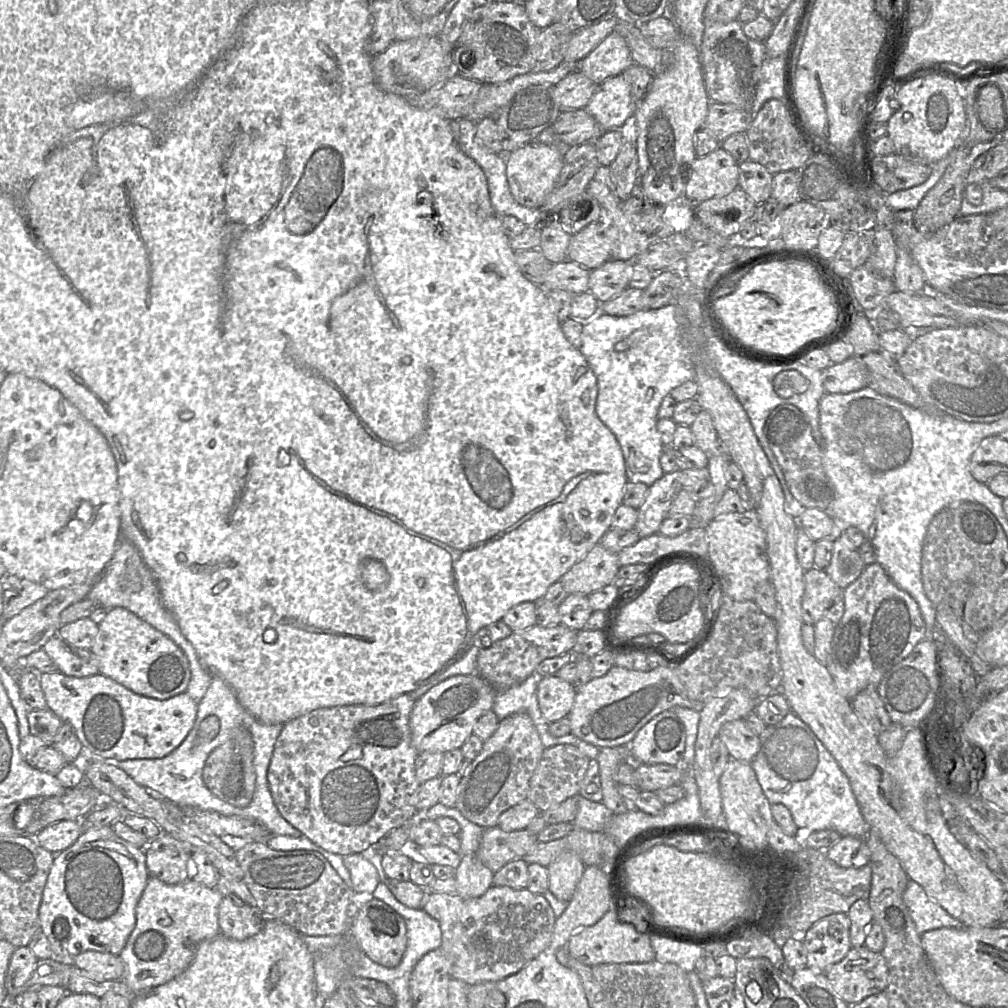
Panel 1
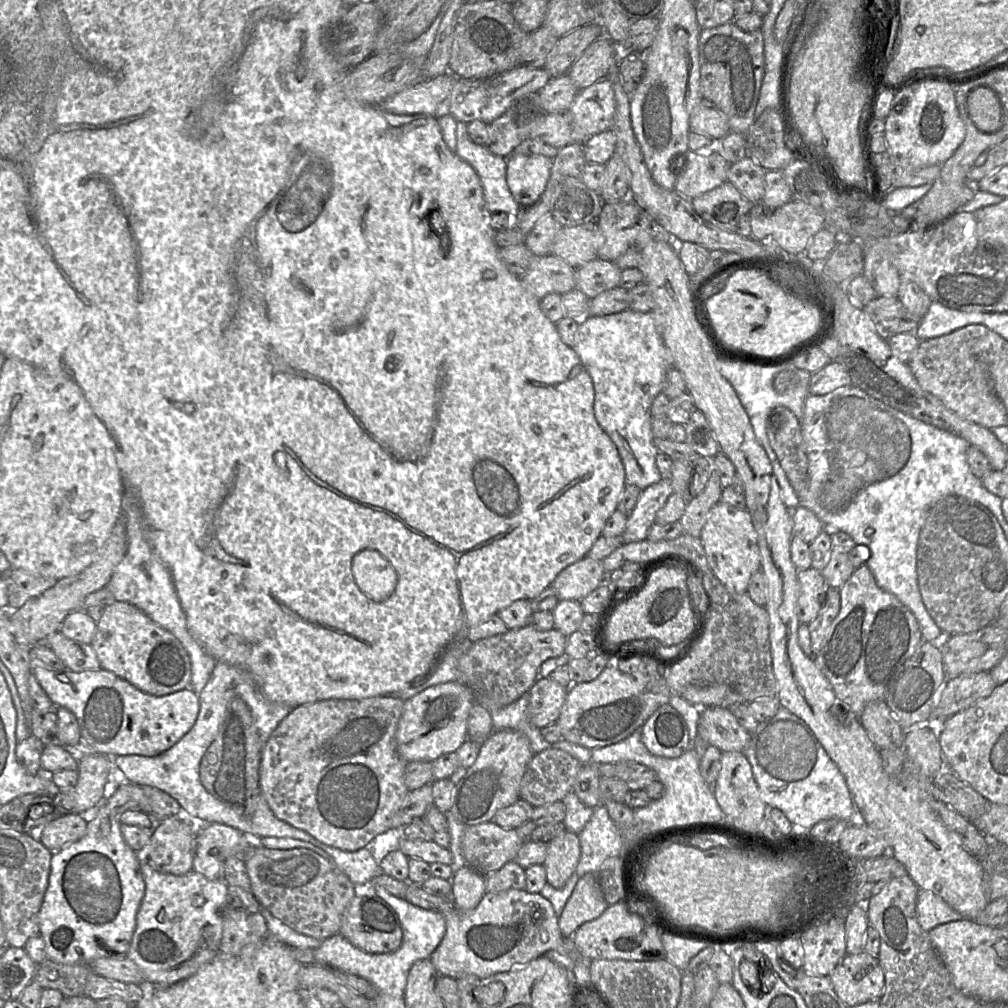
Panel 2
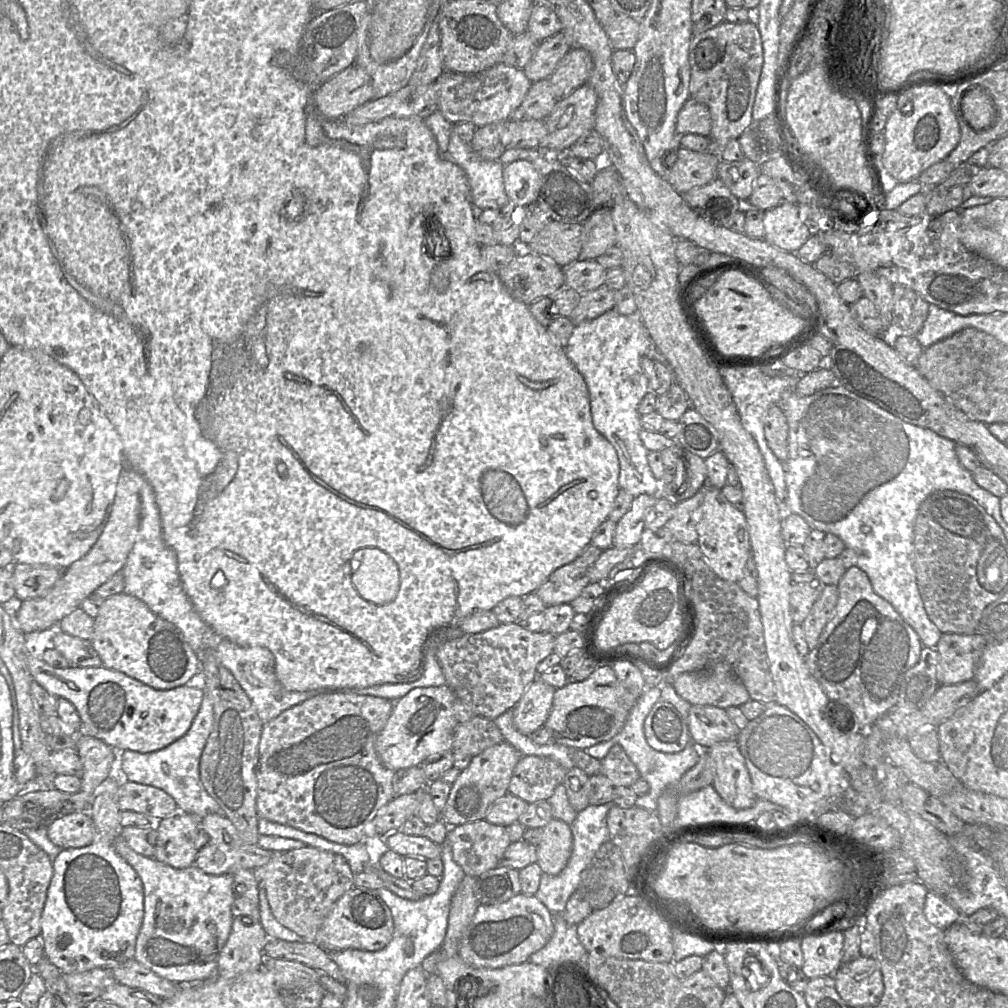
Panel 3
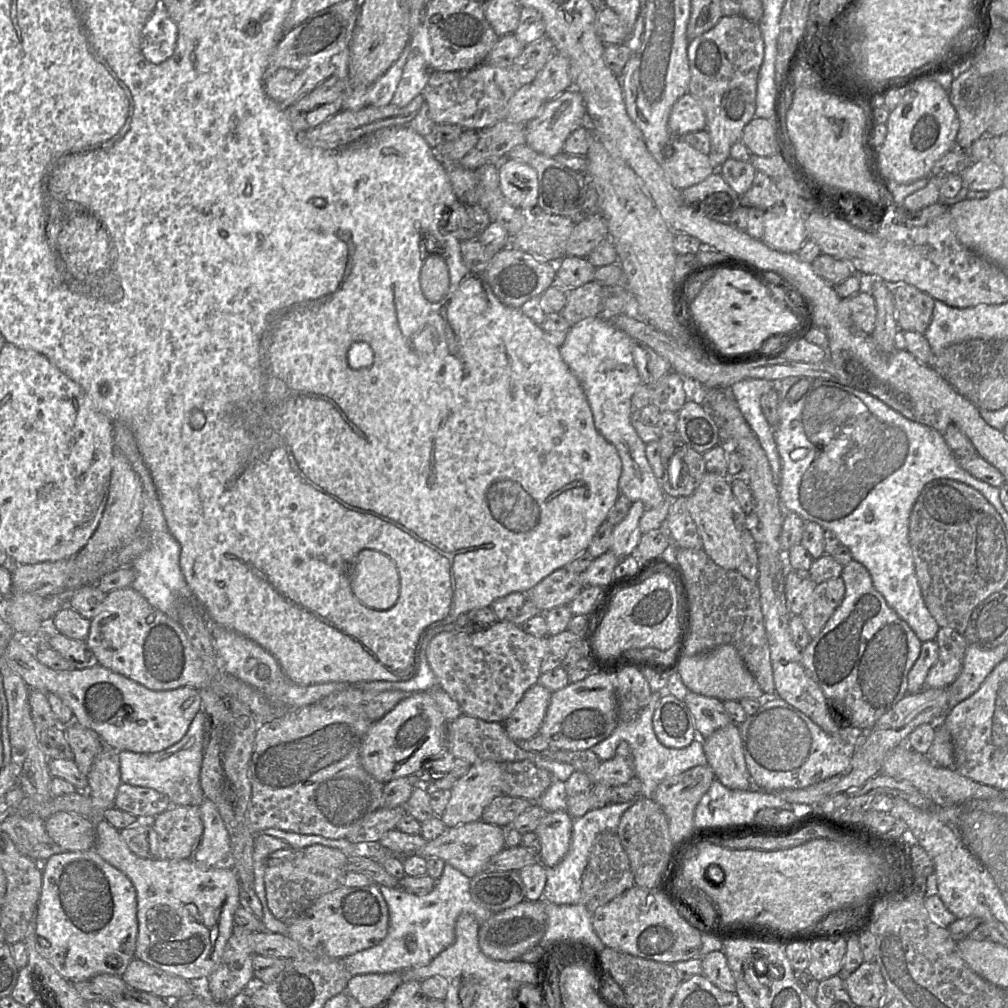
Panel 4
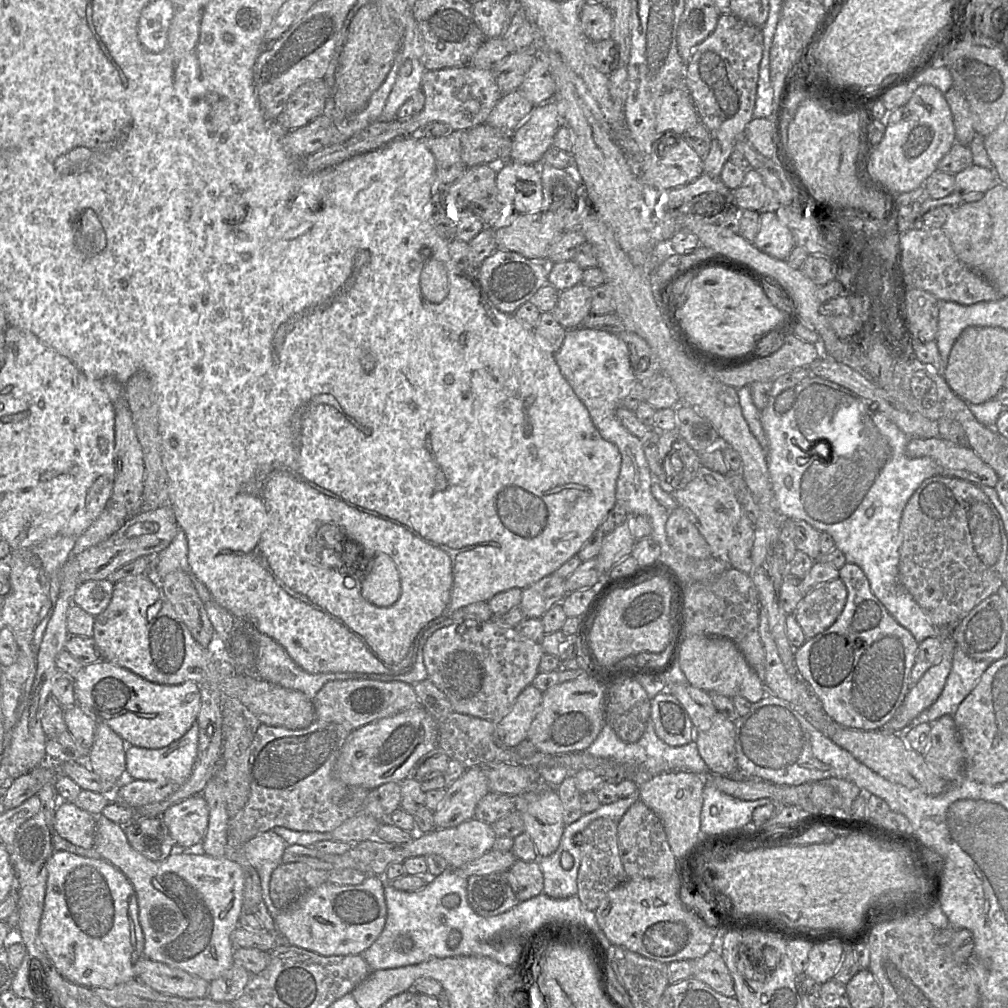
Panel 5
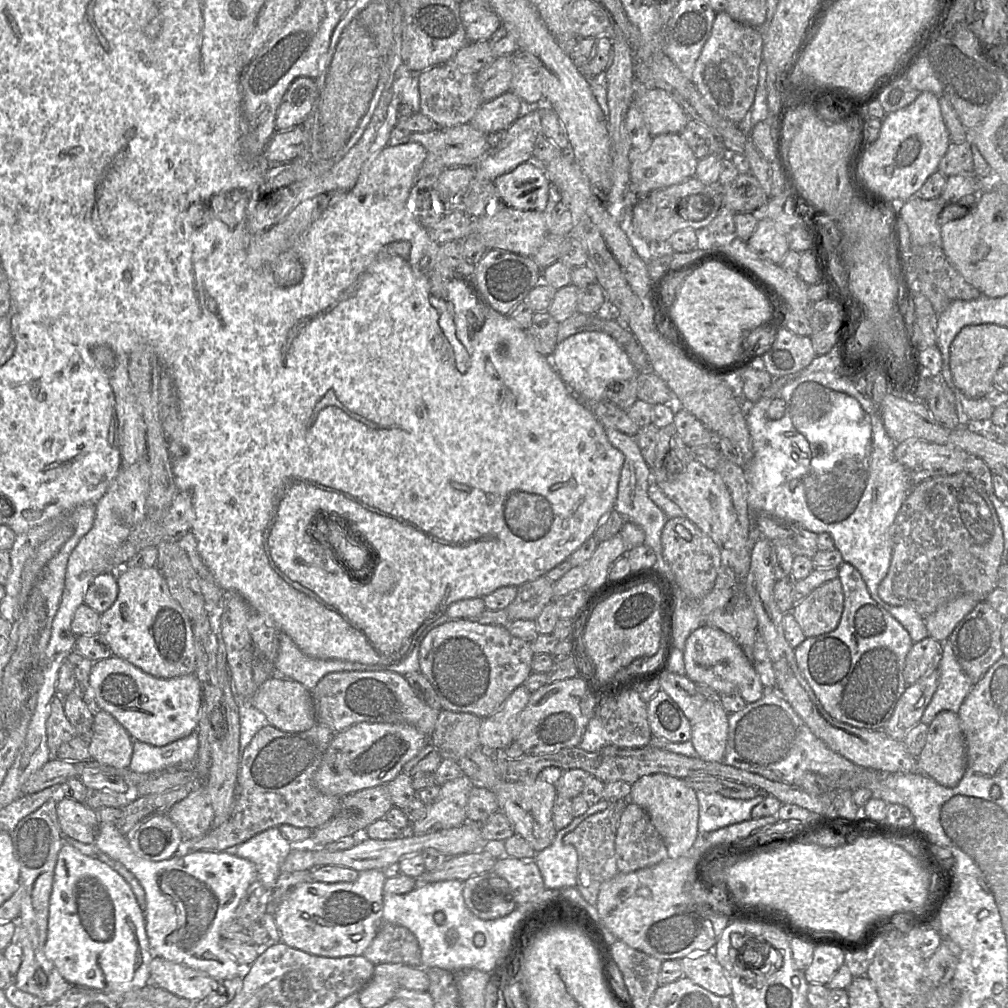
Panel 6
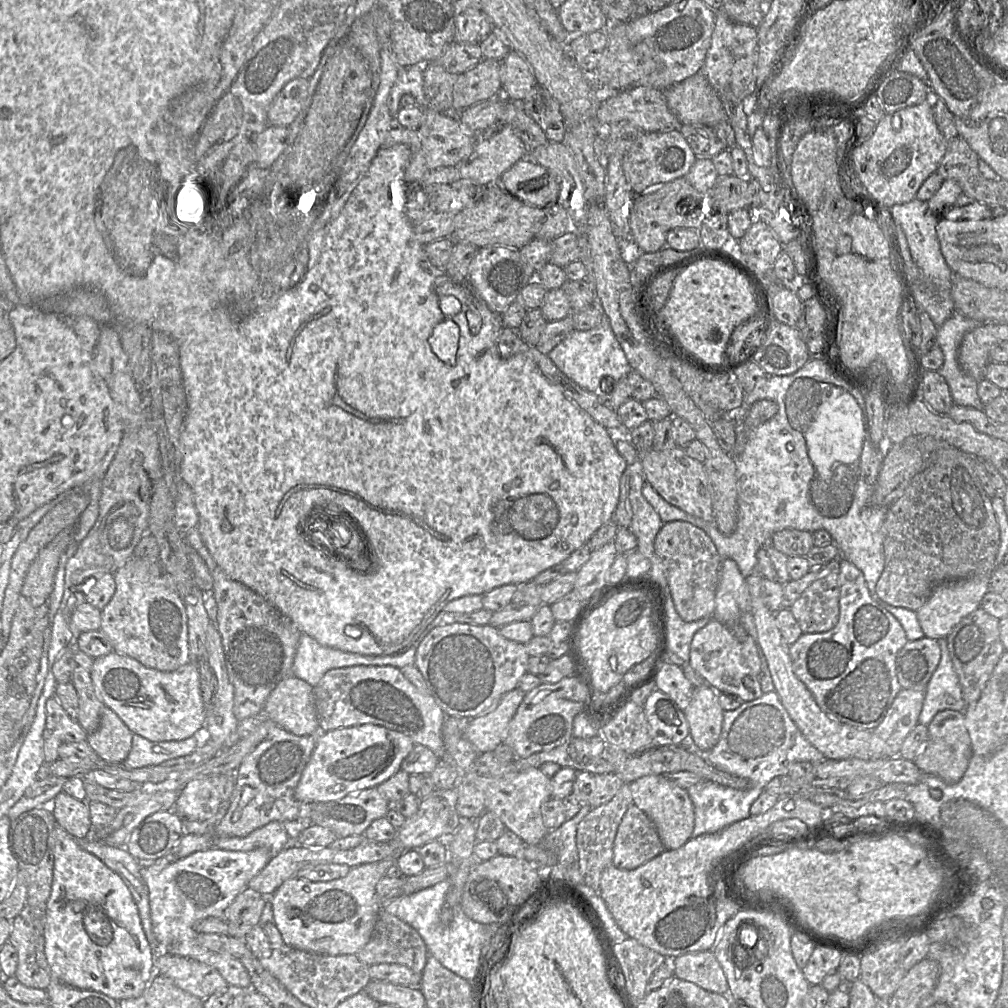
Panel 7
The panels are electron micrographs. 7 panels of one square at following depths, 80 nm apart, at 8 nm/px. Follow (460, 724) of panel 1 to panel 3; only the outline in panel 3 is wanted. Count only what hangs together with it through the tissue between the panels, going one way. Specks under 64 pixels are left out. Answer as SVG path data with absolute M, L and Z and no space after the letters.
M446 685L420 687L394 702L392 713L379 733L375 749L383 765L393 771L418 766L429 757L452 750L453 733L458 724L453 705L454 692Z

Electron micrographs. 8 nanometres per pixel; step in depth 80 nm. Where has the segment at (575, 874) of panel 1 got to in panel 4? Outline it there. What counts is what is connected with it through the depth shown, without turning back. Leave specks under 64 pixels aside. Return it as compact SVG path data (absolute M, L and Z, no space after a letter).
M567 811L546 812L535 829L540 842L538 861L554 867L565 857L571 840L572 818Z

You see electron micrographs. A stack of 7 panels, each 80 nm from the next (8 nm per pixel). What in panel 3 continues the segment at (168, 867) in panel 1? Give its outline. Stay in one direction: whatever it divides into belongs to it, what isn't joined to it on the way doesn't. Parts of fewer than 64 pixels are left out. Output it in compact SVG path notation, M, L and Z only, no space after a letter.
M177 811L157 822L153 858L175 869L185 869L194 864L204 839L200 820L191 814Z

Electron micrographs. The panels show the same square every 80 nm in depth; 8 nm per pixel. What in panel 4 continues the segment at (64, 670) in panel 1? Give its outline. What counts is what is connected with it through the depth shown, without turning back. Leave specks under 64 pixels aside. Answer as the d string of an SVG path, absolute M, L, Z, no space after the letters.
M56 633L49 639L49 645L71 664L72 669L85 669L98 665L98 660L84 640L70 638Z

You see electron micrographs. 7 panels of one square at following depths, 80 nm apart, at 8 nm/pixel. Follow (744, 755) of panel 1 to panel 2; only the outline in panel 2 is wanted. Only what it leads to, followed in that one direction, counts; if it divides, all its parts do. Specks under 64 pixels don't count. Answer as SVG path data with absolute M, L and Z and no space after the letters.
M700 707L701 714L698 721L698 735L711 746L724 751L743 752L751 738L751 734L742 727L736 717L727 707Z

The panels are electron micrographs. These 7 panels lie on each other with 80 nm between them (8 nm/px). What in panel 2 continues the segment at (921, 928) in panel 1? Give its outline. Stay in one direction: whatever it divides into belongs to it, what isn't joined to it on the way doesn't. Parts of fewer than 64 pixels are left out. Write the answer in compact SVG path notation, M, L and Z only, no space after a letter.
M923 889L918 891L916 914L920 927L926 932L939 925L965 919L941 897Z

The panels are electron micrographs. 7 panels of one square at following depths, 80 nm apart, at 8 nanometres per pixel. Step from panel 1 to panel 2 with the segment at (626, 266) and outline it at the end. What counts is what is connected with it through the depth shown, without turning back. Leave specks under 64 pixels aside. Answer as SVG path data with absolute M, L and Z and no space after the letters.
M596 258L575 269L576 288L589 299L618 287L619 267L610 260Z

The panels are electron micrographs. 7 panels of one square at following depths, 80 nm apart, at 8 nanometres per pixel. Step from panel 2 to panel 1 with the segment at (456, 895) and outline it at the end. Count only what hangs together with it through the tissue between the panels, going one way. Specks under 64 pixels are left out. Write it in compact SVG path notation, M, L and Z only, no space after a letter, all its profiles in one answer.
M475 854L466 855L455 869L456 894L465 899L480 897L493 886L493 876Z

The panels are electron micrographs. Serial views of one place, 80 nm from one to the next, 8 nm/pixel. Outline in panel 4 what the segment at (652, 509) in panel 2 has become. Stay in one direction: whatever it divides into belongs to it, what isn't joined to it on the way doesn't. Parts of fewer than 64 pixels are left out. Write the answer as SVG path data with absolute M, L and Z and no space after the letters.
M642 501L632 502L624 519L613 526L610 551L618 559L623 559L631 555L638 546L642 535L639 521L645 509L646 506Z

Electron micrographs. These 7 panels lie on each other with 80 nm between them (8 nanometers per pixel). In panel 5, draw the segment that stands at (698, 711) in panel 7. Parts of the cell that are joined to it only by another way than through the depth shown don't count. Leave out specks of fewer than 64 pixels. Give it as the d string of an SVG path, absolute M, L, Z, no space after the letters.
M717 712L707 730L696 730L698 752L709 772L732 775L738 770L735 749L735 725L732 720Z

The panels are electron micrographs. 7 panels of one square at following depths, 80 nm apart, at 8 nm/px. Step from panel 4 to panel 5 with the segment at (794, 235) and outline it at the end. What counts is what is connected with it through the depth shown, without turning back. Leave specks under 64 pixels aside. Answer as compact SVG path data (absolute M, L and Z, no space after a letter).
M773 209L759 212L760 230L753 243L768 255L786 260L796 246L792 232L780 221Z

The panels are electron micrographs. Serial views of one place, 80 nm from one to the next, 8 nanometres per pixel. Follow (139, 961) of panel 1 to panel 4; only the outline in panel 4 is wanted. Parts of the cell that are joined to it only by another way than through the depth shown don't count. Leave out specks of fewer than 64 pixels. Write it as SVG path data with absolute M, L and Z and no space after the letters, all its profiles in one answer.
M106 819L96 822L94 850L132 881L137 893L138 937L135 957L155 968L186 980L209 978L219 967L234 928L234 912L239 904L240 882L233 869L217 869L199 864L194 858L183 860L147 859L130 850L121 831Z

